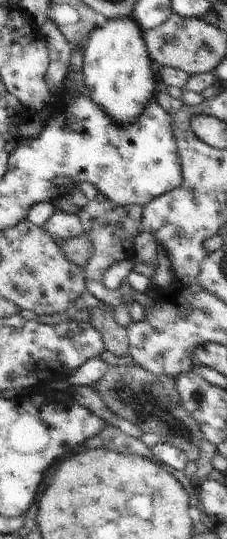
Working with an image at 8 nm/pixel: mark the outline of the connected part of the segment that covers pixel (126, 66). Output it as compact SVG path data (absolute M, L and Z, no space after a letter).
M130 16L109 19L103 26L96 26L89 35L81 70L84 81L92 101L102 106L117 125L131 124L145 110L152 95L156 95L160 86L154 81L152 60L144 31Z

